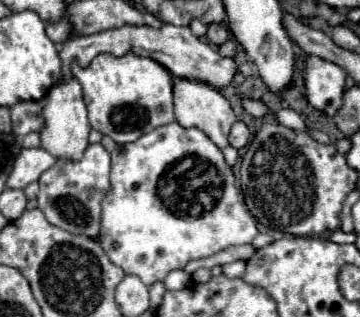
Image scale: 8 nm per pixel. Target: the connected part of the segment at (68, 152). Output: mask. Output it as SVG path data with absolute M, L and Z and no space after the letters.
M70 79L68 83L58 83L48 91L46 107L44 107L44 121L46 121L46 127L44 127L44 131L40 131L42 147L48 153L52 153L54 157L80 159L80 155L88 147L90 123L88 123L88 115L86 115L82 87L76 79Z

